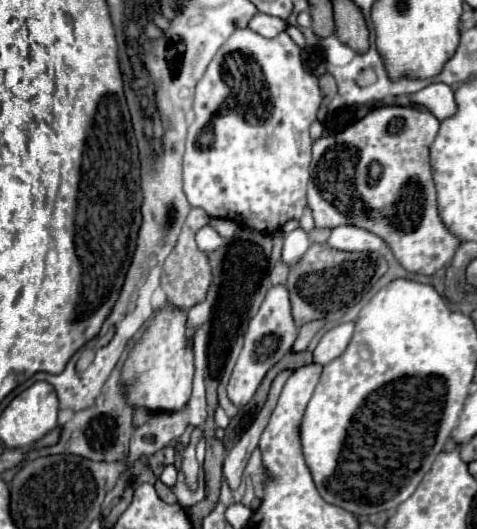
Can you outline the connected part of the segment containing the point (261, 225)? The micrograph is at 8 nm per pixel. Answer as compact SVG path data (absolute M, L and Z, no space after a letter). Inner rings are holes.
M250 28L236 30L230 36L230 40L216 52L208 70L204 72L204 76L196 84L196 98L194 98L196 120L188 128L186 154L184 154L184 192L186 192L188 202L192 206L204 208L208 212L208 216L212 216L212 218L228 218L228 220L238 222L240 226L246 226L246 228L252 228L258 232L266 232L266 234L274 234L272 230L278 230L288 220L300 220L302 212L306 210L306 182L310 176L308 166L310 166L310 158L312 158L310 156L312 154L310 152L310 146L312 146L310 124L316 120L316 112L318 112L320 102L322 102L322 94L318 90L318 78L304 70L300 48L292 42L292 38L286 32L278 34L276 38L264 38Z

